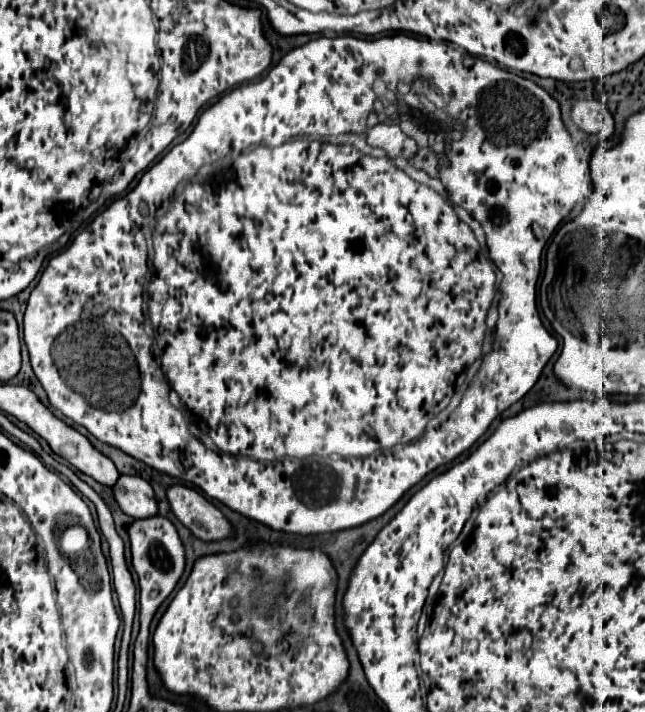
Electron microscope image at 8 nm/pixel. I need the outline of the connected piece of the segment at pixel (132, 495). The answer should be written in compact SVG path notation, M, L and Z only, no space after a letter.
M121 474L111 490L115 502L127 516L137 520L137 518L149 518L157 514L155 494L147 480Z

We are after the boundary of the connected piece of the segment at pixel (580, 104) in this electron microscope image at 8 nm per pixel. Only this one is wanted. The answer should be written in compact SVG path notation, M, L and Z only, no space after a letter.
M577 100L571 106L571 118L589 134L599 134L603 138L613 134L613 116L599 100Z

